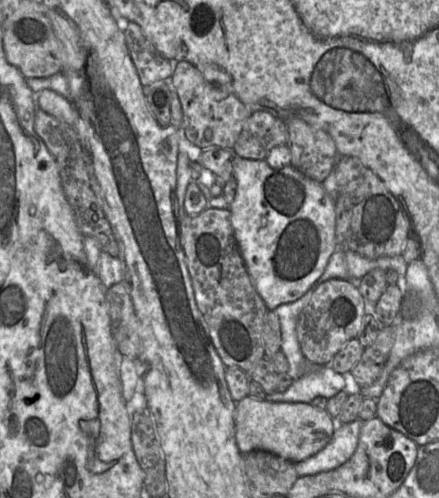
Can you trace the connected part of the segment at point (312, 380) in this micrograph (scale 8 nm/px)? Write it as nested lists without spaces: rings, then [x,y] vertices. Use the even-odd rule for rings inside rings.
[[[329,365],[316,370],[309,370],[294,380],[284,391],[266,394],[264,400],[269,402],[304,402],[311,403],[317,396],[331,398],[340,391],[360,392],[361,387],[353,381],[350,371],[340,374]]]

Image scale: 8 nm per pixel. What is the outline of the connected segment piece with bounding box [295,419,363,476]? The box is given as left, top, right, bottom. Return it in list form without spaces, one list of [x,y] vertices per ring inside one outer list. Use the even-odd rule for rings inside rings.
[[[360,419],[349,423],[337,423],[331,440],[322,450],[295,463],[298,476],[314,475],[344,464],[357,447],[362,423]]]

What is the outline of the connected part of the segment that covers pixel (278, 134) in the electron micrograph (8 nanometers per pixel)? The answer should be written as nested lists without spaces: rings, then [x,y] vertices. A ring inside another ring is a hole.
[[[251,111],[232,152],[241,158],[263,160],[271,149],[287,142],[286,121],[267,111]]]

